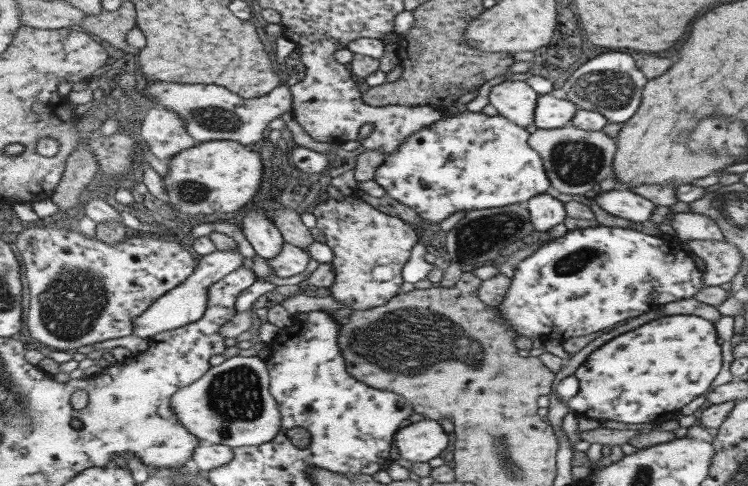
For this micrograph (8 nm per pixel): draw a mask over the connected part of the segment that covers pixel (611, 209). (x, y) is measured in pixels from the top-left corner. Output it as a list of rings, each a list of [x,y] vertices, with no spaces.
[[[613,190],[613,192],[599,192],[596,203],[613,216],[625,218],[633,222],[649,222],[651,214],[655,212],[655,204],[648,198],[633,194],[629,190]]]

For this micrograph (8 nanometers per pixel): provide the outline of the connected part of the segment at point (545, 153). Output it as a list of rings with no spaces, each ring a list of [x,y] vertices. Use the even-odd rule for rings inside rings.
[[[573,124],[557,129],[532,129],[529,145],[541,156],[551,188],[556,192],[583,195],[614,175],[618,141],[604,130],[583,130]]]

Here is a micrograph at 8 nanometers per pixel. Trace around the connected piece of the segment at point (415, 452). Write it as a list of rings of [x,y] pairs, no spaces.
[[[435,419],[410,423],[397,432],[396,448],[400,458],[413,462],[429,462],[449,446],[449,436]]]

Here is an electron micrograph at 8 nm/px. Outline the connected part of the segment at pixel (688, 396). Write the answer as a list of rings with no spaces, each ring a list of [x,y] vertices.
[[[659,316],[636,329],[613,337],[591,352],[573,372],[578,381],[578,390],[567,400],[567,404],[577,415],[586,415],[595,420],[611,419],[627,424],[669,420],[669,416],[678,414],[689,402],[705,394],[721,374],[721,368],[728,367],[717,338],[715,324],[701,316]]]

